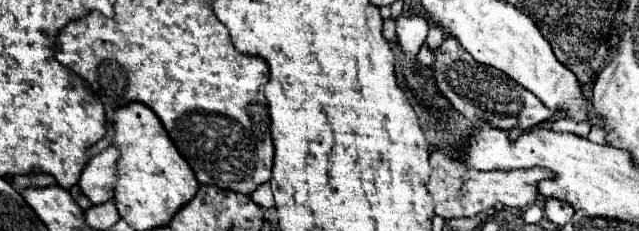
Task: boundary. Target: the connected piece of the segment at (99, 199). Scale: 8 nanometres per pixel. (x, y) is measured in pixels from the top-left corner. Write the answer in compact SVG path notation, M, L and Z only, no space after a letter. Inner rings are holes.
M108 147L106 151L92 157L82 169L78 187L92 205L102 205L112 199L112 189L116 181L116 159L118 151L114 147Z

